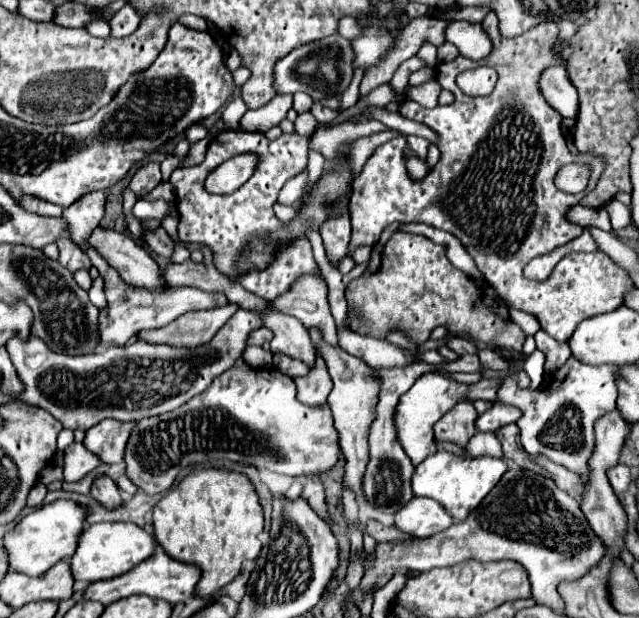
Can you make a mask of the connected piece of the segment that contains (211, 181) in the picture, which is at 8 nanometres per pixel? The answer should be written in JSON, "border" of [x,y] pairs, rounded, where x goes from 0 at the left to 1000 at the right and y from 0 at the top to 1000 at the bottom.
{"border":[[[388,248],[388,251],[369,251],[347,267],[341,267],[319,293],[319,306],[326,312],[341,312],[341,316],[357,316],[366,312],[372,303],[379,303],[397,280],[397,270],[404,264],[404,254]]]}

